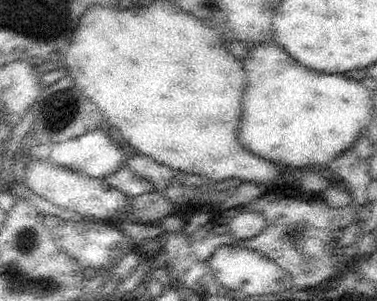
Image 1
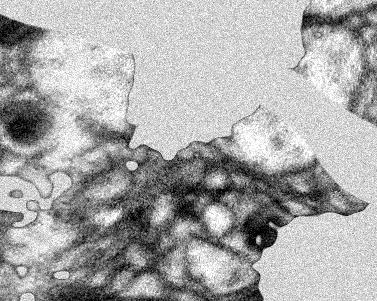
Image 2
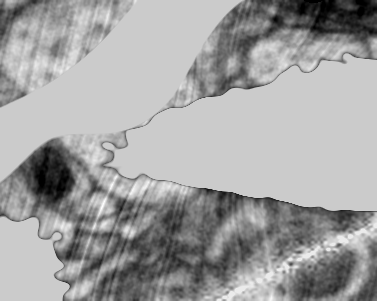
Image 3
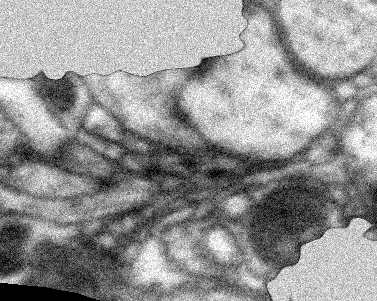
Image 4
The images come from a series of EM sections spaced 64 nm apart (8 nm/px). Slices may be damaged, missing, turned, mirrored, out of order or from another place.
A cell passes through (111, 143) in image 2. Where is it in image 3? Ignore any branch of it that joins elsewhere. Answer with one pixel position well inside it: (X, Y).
(134, 227)

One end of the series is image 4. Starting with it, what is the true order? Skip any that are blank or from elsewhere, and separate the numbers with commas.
4, 3, 2, 1

